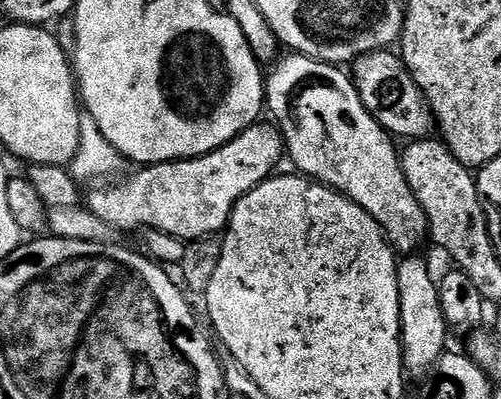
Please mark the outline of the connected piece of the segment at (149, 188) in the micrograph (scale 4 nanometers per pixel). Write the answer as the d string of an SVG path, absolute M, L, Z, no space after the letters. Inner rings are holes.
M256 123L250 125L243 133L239 133L229 143L225 143L220 149L206 153L200 157L187 157L183 161L166 161L160 165L149 165L140 168L139 173L132 177L124 176L120 185L111 185L108 189L95 189L91 198L86 198L85 205L105 219L115 229L139 229L138 231L155 230L168 233L184 243L202 241L204 237L215 237L226 230L227 222L231 220L231 213L235 210L235 204L253 187L257 187L262 181L267 180L276 172L279 160L284 160L285 146L283 135L274 124Z

